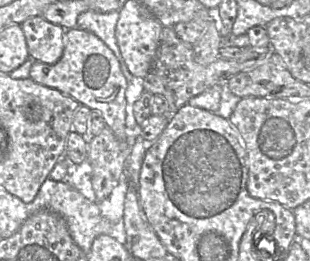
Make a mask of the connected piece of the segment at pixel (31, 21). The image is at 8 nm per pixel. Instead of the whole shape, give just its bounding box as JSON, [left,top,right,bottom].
[21,16,65,64]

